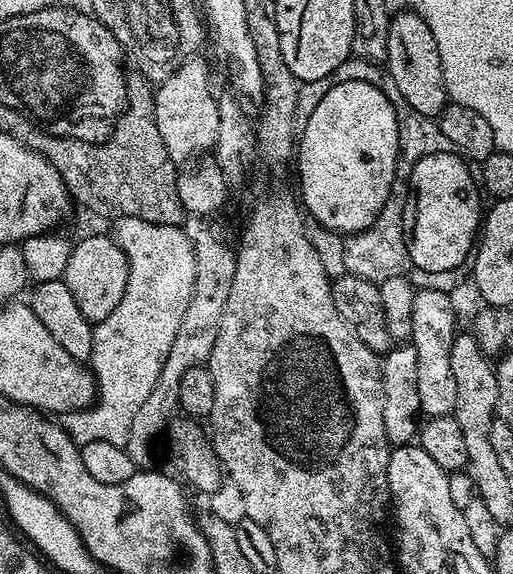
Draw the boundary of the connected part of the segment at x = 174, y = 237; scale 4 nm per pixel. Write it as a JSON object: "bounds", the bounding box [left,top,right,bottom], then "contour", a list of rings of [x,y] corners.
{"bounds":[91,216,196,432],"contour":[[[122,216],[116,221],[117,229],[111,232],[112,239],[117,241],[121,248],[123,260],[129,263],[129,276],[124,277],[125,293],[122,294],[121,300],[115,306],[113,313],[104,320],[102,324],[96,325],[93,330],[93,355],[91,357],[91,371],[95,377],[95,383],[99,388],[105,384],[105,392],[117,392],[117,432],[121,432],[121,424],[132,424],[132,419],[139,411],[139,406],[150,397],[152,387],[155,386],[156,380],[163,370],[164,360],[171,350],[172,342],[175,340],[175,334],[179,331],[179,326],[183,322],[184,311],[188,308],[188,300],[191,298],[192,286],[195,284],[196,260],[193,257],[192,244],[188,240],[188,235],[180,227],[170,226],[167,224],[152,224],[143,222],[139,218]]]}

